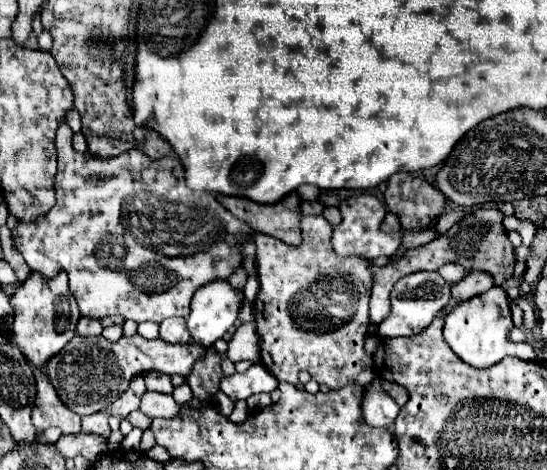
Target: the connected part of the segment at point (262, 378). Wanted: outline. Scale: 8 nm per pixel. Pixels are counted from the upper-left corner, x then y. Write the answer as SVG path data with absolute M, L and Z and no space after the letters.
M253 364L244 373L224 376L220 382L220 390L234 402L246 400L258 392L272 392L274 388L278 388L278 380L262 364Z

